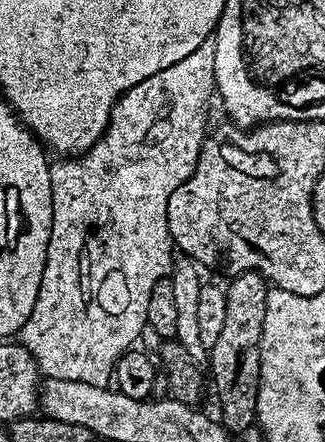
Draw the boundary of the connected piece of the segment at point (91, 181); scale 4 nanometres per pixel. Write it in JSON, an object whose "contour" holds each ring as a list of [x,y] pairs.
{"contour":[[[210,38],[204,40],[200,46],[195,50],[191,50],[187,54],[187,58],[182,58],[179,62],[175,62],[171,66],[167,66],[167,70],[159,70],[159,74],[151,74],[151,78],[143,78],[143,82],[139,82],[135,86],[131,86],[131,90],[127,90],[118,98],[117,105],[113,107],[113,113],[109,119],[109,124],[105,128],[105,135],[100,136],[95,142],[95,146],[91,146],[80,156],[72,158],[61,158],[50,167],[49,173],[51,174],[51,198],[53,199],[53,221],[51,222],[51,238],[47,246],[47,258],[45,259],[45,269],[43,270],[43,278],[39,286],[39,298],[35,298],[35,310],[31,310],[31,318],[27,318],[27,322],[21,327],[19,333],[19,342],[24,348],[30,352],[33,359],[37,362],[37,367],[42,373],[48,374],[55,380],[70,380],[71,382],[87,382],[88,384],[99,384],[102,386],[108,385],[114,379],[115,369],[117,366],[117,359],[123,355],[124,352],[130,351],[134,347],[133,344],[141,336],[141,331],[144,333],[147,328],[147,302],[151,298],[151,290],[161,280],[166,279],[170,275],[175,259],[175,245],[169,238],[169,227],[167,226],[167,202],[171,198],[171,194],[175,194],[175,190],[179,190],[179,186],[183,186],[183,182],[187,182],[187,178],[191,178],[191,174],[195,170],[195,166],[199,162],[199,154],[201,147],[207,135],[207,127],[205,123],[209,120],[209,99],[214,99],[215,96],[215,39]]]}

